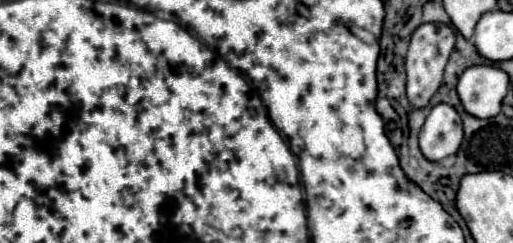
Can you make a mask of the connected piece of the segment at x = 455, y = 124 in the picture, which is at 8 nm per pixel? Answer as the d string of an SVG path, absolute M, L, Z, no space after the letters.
M438 104L428 114L420 130L420 150L430 162L438 162L450 154L456 154L464 132L458 112L448 104Z

